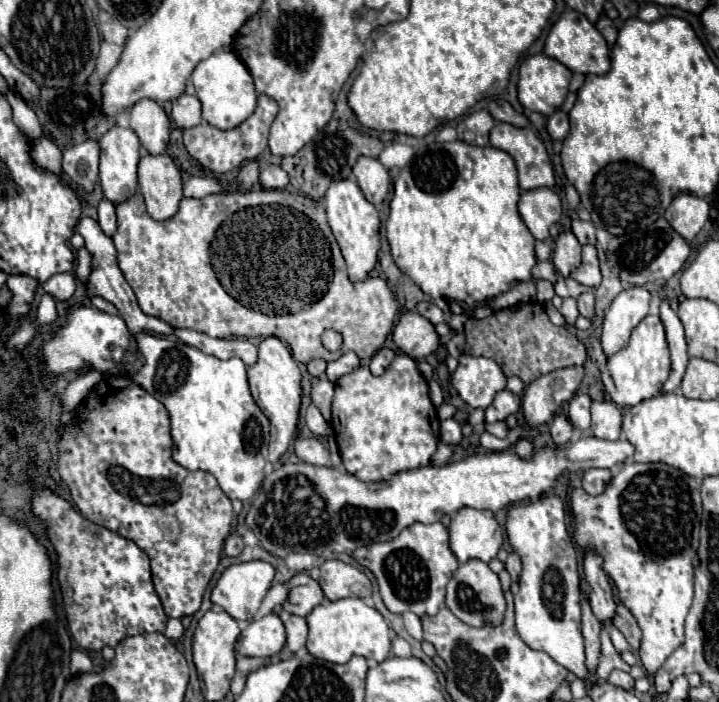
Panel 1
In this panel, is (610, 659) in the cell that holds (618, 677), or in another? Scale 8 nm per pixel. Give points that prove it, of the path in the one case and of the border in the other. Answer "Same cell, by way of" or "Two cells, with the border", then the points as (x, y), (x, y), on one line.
Two cells, with the border (607, 681), (609, 674), (614, 669), (628, 671)

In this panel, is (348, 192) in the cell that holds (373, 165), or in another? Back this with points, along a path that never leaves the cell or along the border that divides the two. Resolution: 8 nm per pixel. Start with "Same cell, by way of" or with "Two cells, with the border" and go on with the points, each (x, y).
Two cells, with the border (351, 177), (354, 181), (357, 181), (358, 187), (361, 188), (365, 198), (379, 208)

